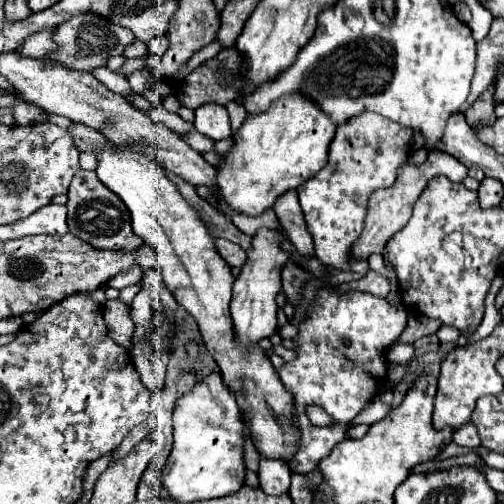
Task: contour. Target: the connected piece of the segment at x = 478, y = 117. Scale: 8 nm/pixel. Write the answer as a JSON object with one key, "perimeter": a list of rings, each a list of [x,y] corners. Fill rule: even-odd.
{"perimeter":[[[488,90],[488,94],[482,94],[472,106],[468,106],[468,110],[464,112],[466,116],[466,122],[470,126],[482,122],[482,124],[492,124],[496,120],[496,114],[494,114],[494,106],[496,102],[492,102],[492,90]]]}

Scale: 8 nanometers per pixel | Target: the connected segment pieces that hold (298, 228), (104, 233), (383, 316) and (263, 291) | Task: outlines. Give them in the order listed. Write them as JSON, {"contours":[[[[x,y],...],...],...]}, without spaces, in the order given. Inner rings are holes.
{"contours":[[[[288,190],[282,194],[276,204],[274,212],[280,220],[280,226],[286,230],[288,238],[294,242],[296,252],[304,258],[314,258],[314,246],[312,246],[312,236],[308,234],[308,228],[304,226],[304,216],[298,204],[298,194],[296,190]]],[[[78,170],[72,178],[68,190],[68,228],[74,236],[98,250],[136,250],[144,244],[144,240],[132,232],[128,208],[120,198],[116,198],[116,194],[112,194],[112,190],[98,182],[96,172]]],[[[328,286],[318,292],[318,306],[310,312],[310,320],[300,326],[300,334],[294,340],[298,358],[286,362],[278,370],[280,380],[294,394],[294,424],[302,432],[300,448],[290,462],[294,472],[312,472],[318,462],[326,458],[340,440],[346,438],[348,424],[364,410],[368,400],[384,390],[388,380],[388,364],[382,348],[392,344],[404,332],[404,328],[406,310],[388,304],[384,298],[376,298],[364,292],[336,294]],[[344,340],[350,340],[350,344],[344,346]],[[308,406],[322,406],[334,424],[314,426],[306,414]]],[[[260,230],[260,234],[252,236],[252,248],[246,252],[246,264],[242,266],[236,282],[234,282],[234,294],[230,302],[230,314],[234,320],[236,338],[242,348],[252,346],[260,342],[262,338],[268,338],[276,332],[276,294],[282,290],[280,282],[280,266],[284,262],[292,260],[286,250],[280,248],[280,242],[284,238],[282,230]]]]}

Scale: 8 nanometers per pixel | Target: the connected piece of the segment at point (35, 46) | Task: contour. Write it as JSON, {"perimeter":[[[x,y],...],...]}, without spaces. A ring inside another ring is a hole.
{"perimeter":[[[42,30],[38,34],[32,34],[24,42],[22,54],[30,56],[30,58],[44,58],[48,52],[52,52],[56,48],[52,42],[52,34],[54,34],[54,30]]]}

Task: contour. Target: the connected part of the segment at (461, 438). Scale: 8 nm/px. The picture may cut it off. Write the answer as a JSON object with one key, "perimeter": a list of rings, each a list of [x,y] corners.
{"perimeter":[[[468,422],[468,426],[462,426],[460,430],[454,432],[454,442],[458,446],[466,446],[466,448],[476,448],[480,444],[480,438],[478,438],[478,432],[476,432],[476,426],[472,422]]]}

